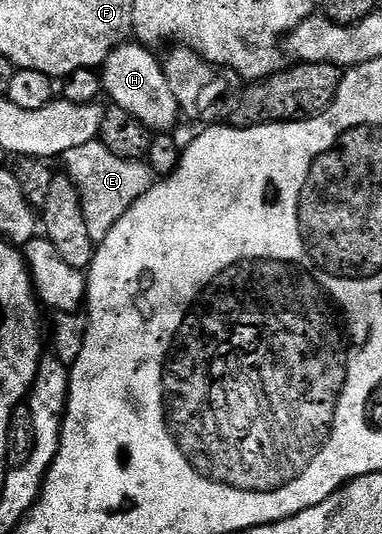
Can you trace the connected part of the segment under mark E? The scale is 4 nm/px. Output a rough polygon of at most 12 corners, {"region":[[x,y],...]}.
{"region":[[99,139],[66,151],[94,243],[154,184]]}

